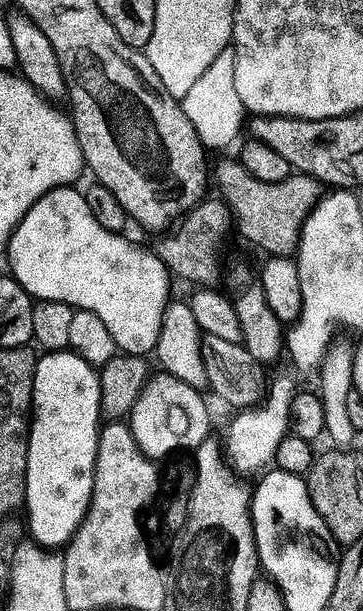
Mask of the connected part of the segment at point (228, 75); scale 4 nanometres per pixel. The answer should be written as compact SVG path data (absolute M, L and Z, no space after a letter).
M232 45L226 47L215 62L211 64L192 86L189 94L181 101L182 108L199 134L200 142L204 147L213 150L227 149L243 132L247 113L235 89L235 50Z

